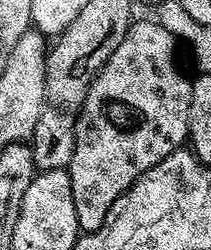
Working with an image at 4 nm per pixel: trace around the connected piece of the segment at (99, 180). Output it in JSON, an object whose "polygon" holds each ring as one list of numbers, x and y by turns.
{"polygon":[[136,19,132,23,131,28,127,31,125,38,121,42,121,46,117,46,117,50,113,50,113,54,105,62,103,69,95,75,95,80,91,83,89,90,85,94,85,102,79,108,79,117,77,118,77,126,75,127,75,149,73,150,71,165,66,169,71,179,71,185,73,186,73,207,77,209,77,222,79,223,80,233,96,232,105,222,105,214,109,214,113,202,117,202,117,198,122,192,127,191,150,168,157,166,157,162,169,158,169,154,173,154,178,148,184,147,188,143,187,123,189,122,191,80,189,76,186,76,179,69,179,52,181,53,181,48,175,39,175,35,169,30,165,30,163,24,156,22,154,19,151,20]]}

